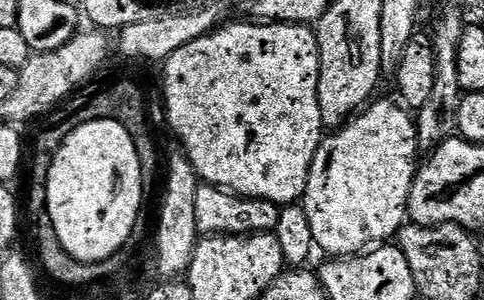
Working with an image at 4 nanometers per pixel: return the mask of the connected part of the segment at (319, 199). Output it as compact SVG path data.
M396 101L376 102L350 118L341 129L322 137L311 164L303 205L307 220L311 220L316 249L334 259L352 258L378 244L388 243L392 239L389 237L392 234L394 237L407 222L411 184L419 169L417 124L404 105Z

